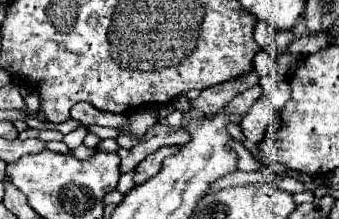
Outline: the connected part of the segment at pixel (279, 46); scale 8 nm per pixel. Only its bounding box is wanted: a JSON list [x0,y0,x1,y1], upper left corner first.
[266,32,292,54]

